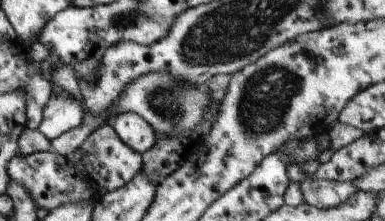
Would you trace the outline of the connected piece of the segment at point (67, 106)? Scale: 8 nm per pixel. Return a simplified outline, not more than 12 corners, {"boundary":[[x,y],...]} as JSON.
{"boundary":[[54,95],[40,132],[51,142],[83,120],[84,102]]}

